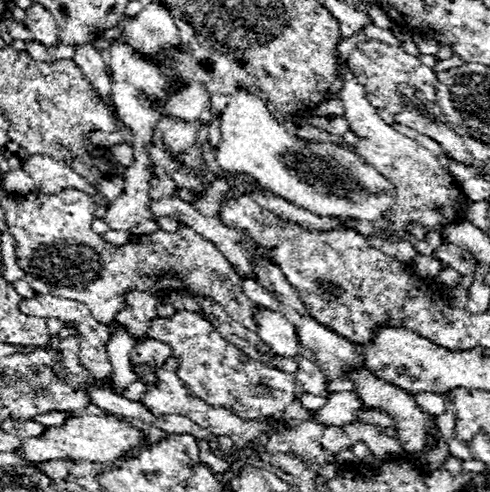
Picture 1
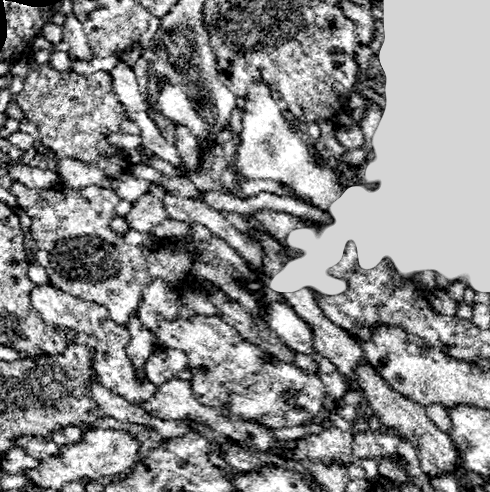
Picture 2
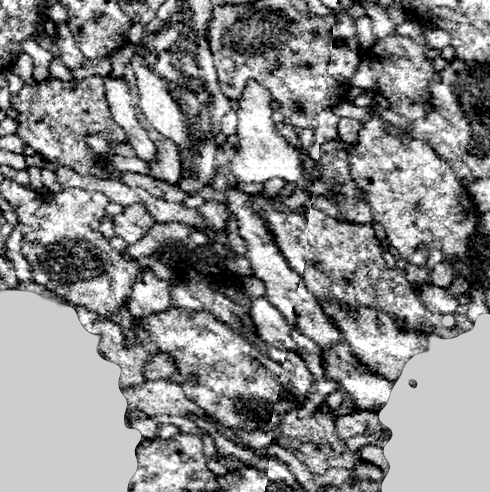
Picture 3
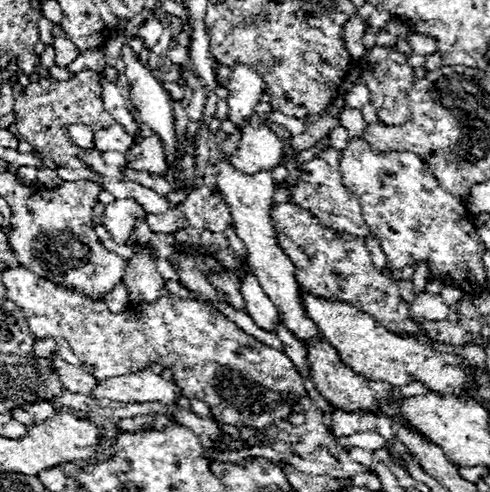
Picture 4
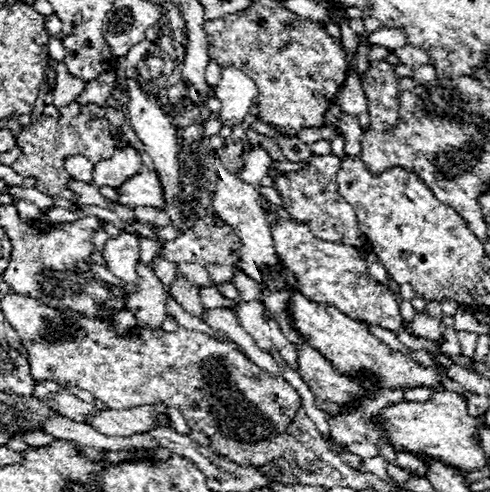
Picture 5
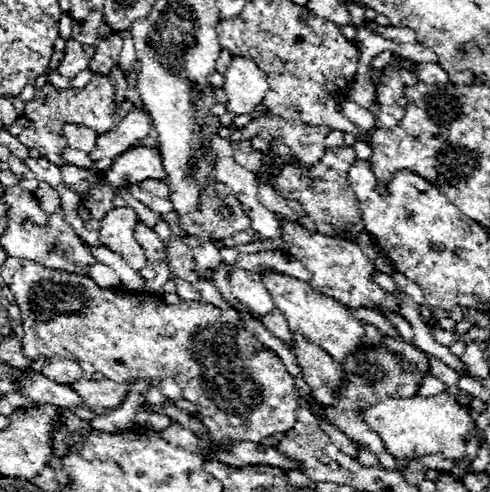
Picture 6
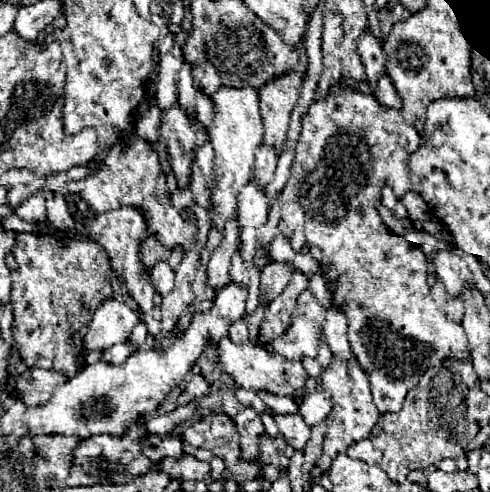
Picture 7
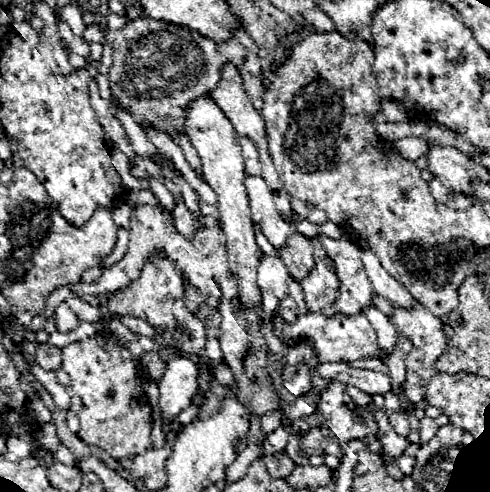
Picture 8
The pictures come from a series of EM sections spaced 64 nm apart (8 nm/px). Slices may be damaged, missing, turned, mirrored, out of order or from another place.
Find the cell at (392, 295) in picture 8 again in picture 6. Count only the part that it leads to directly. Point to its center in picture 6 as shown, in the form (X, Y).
(105, 276)

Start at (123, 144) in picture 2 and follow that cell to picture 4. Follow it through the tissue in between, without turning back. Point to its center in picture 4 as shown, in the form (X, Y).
(83, 137)

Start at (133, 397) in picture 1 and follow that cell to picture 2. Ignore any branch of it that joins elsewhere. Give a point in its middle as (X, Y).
(115, 369)

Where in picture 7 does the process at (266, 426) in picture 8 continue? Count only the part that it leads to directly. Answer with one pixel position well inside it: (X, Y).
(195, 388)

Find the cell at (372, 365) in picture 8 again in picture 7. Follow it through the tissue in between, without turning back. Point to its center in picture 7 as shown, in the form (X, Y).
(279, 404)

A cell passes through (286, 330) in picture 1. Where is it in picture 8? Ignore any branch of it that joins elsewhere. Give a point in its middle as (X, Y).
(264, 212)

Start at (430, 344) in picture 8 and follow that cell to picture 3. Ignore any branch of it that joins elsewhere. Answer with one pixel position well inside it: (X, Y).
(62, 242)

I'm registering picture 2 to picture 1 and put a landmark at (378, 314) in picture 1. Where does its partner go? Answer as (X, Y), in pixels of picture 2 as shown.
(391, 320)

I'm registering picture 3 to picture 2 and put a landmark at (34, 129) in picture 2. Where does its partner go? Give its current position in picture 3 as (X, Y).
(24, 130)

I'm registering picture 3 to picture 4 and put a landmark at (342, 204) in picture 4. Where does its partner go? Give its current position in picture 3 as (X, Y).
(350, 200)

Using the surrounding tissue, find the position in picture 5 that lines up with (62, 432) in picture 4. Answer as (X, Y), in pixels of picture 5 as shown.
(68, 464)

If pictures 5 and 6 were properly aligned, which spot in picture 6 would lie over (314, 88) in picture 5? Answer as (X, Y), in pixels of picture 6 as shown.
(327, 83)

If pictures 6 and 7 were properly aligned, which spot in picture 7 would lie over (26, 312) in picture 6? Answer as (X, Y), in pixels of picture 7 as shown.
(416, 365)

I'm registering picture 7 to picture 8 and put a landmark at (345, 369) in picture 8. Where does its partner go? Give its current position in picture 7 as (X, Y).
(271, 407)

